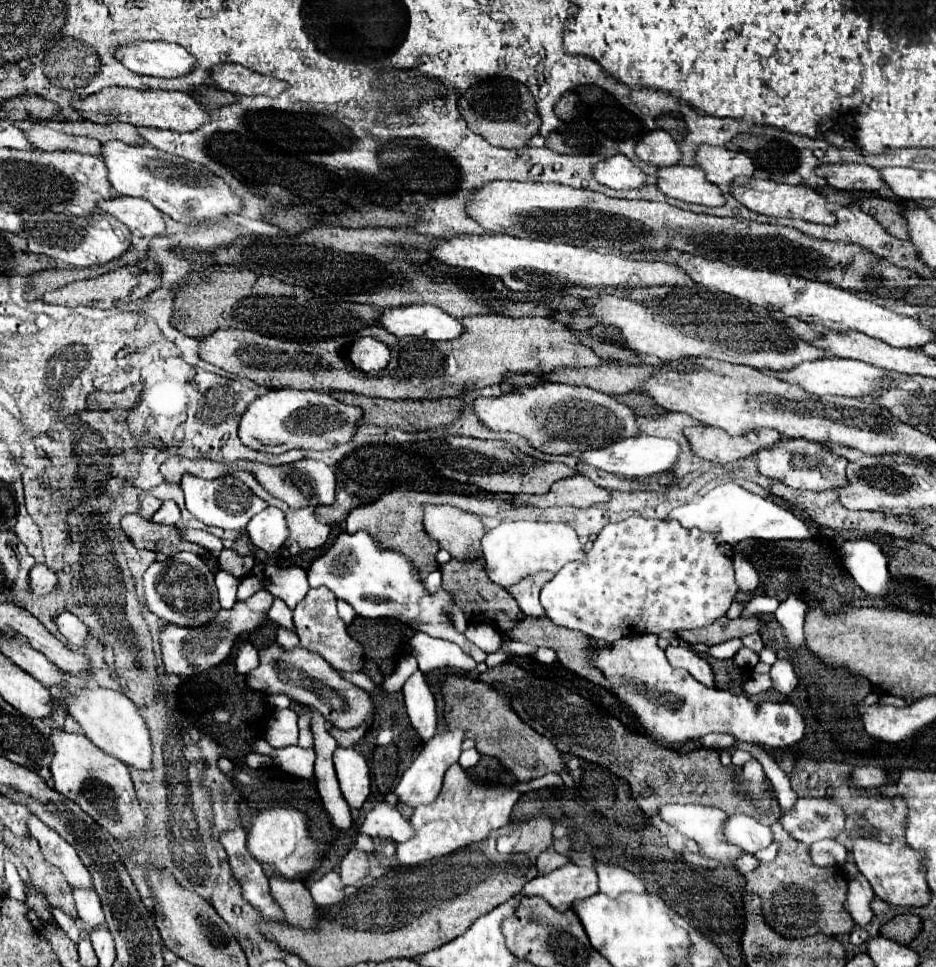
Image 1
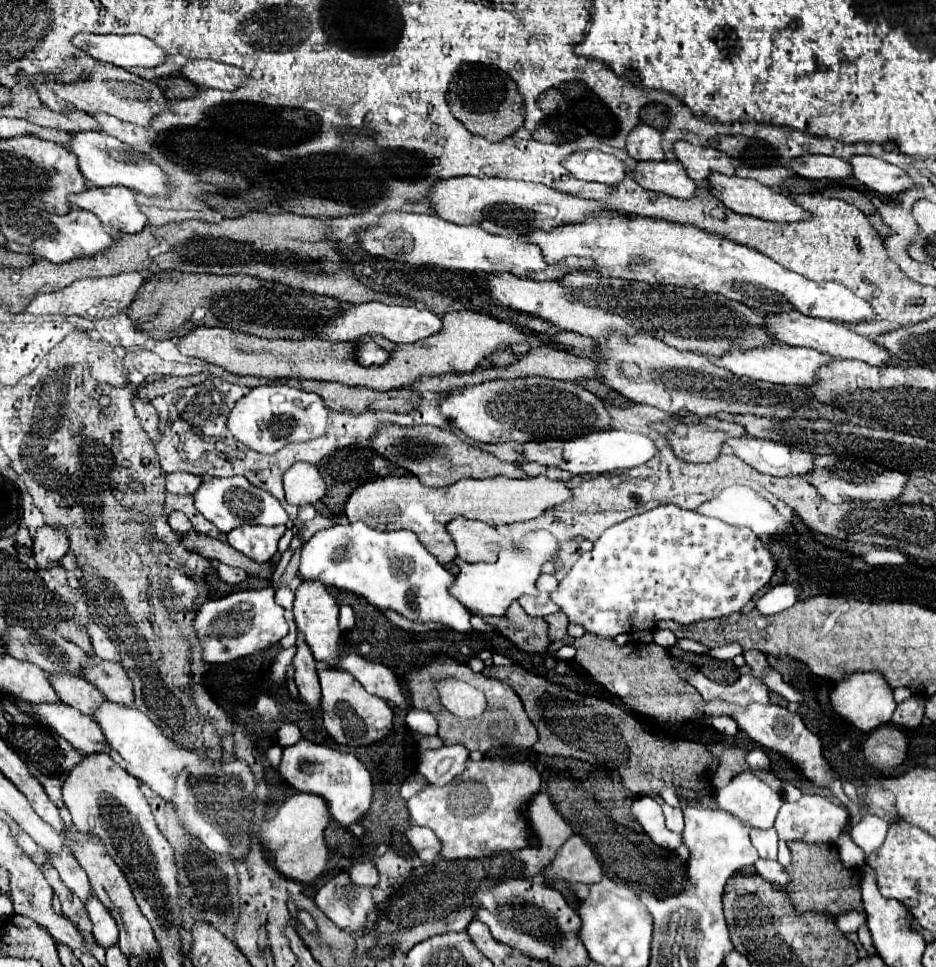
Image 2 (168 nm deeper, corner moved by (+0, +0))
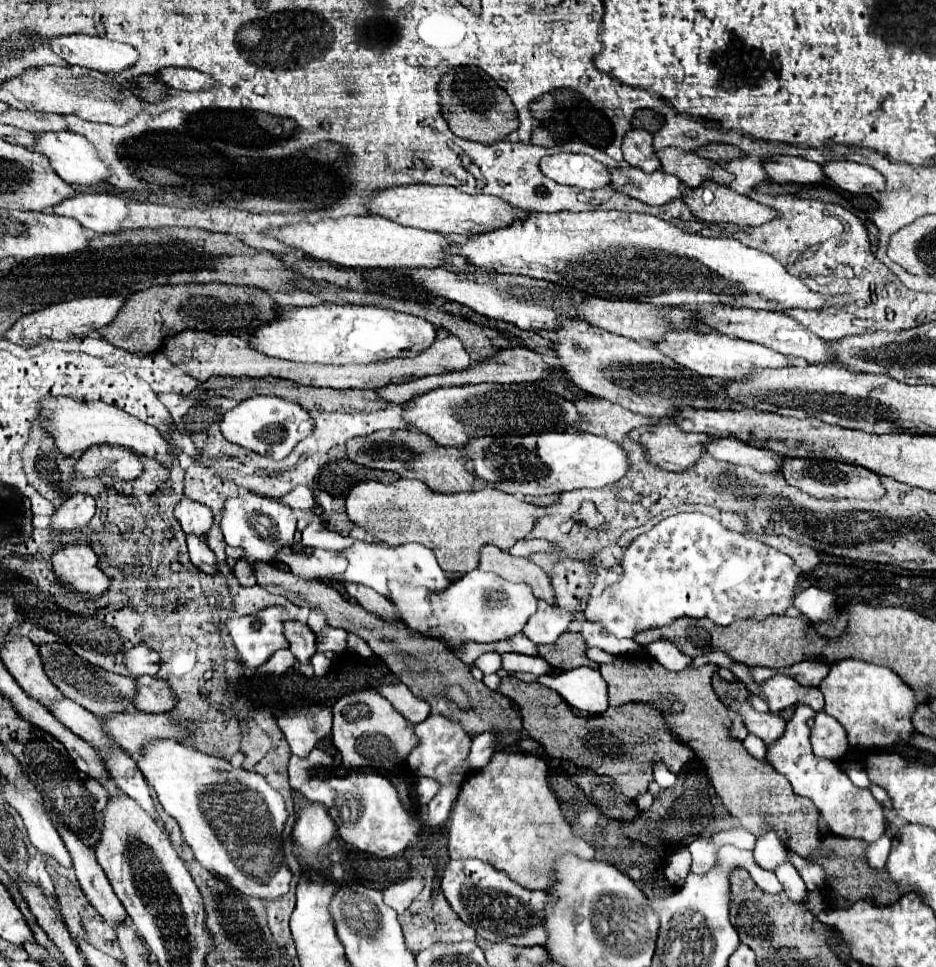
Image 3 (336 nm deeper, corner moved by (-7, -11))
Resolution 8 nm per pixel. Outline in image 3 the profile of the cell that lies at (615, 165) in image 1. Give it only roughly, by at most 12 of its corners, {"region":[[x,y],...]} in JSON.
{"region":[[557,152],[539,170],[557,184],[609,186],[609,170],[591,156]]}

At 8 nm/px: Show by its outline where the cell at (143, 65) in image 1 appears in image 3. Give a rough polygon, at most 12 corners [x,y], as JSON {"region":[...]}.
{"region":[[87,34],[57,36],[49,48],[67,64],[121,72],[137,50]]}

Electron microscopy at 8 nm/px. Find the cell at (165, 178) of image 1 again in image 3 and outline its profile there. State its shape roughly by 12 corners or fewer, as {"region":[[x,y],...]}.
{"region":[[37,132],[33,152],[67,184],[97,186],[107,166],[85,136]]}

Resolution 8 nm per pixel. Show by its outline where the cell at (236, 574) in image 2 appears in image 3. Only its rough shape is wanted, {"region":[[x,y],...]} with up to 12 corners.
{"region":[[245,558],[237,560],[233,574],[241,586],[253,586],[255,572]]}

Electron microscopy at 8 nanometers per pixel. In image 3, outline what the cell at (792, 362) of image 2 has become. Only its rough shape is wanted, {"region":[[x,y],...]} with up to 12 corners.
{"region":[[671,330],[653,342],[701,376],[743,380],[789,366],[783,354],[717,332]]}

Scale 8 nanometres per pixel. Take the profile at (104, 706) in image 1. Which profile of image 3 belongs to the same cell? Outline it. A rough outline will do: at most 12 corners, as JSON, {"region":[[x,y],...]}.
{"region":[[173,740],[137,766],[195,860],[279,900],[283,796]]}

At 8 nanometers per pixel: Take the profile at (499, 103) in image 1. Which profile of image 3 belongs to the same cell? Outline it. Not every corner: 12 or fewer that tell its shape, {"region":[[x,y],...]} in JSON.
{"region":[[479,68],[439,84],[453,134],[493,144],[517,130],[515,106]]}

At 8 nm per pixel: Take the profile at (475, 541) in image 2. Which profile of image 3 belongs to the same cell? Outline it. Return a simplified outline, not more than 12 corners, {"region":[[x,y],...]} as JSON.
{"region":[[495,546],[481,550],[479,568],[531,586],[535,598],[557,604],[551,578],[527,558]]}

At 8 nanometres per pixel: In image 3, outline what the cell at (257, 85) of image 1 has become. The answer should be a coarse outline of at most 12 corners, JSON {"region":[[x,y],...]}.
{"region":[[163,68],[175,90],[209,90],[213,80],[193,68]]}

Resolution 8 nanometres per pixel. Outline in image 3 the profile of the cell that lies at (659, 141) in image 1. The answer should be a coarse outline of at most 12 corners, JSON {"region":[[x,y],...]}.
{"region":[[631,128],[623,136],[623,158],[653,172],[659,158],[647,130]]}

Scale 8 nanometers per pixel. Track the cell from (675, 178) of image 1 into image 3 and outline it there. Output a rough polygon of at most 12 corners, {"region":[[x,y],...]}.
{"region":[[611,168],[611,188],[649,206],[681,196],[661,170]]}

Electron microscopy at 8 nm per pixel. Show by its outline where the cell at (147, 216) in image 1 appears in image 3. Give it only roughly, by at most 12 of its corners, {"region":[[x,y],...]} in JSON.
{"region":[[85,192],[55,204],[97,234],[121,230],[127,202]]}

